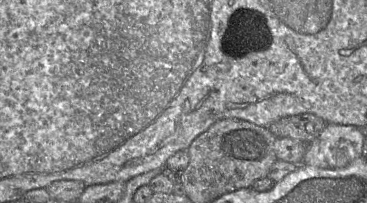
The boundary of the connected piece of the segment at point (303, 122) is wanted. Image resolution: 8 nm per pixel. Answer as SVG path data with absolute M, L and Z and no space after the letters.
M311 113L281 118L268 126L276 137L287 137L310 143L323 131L327 122Z

